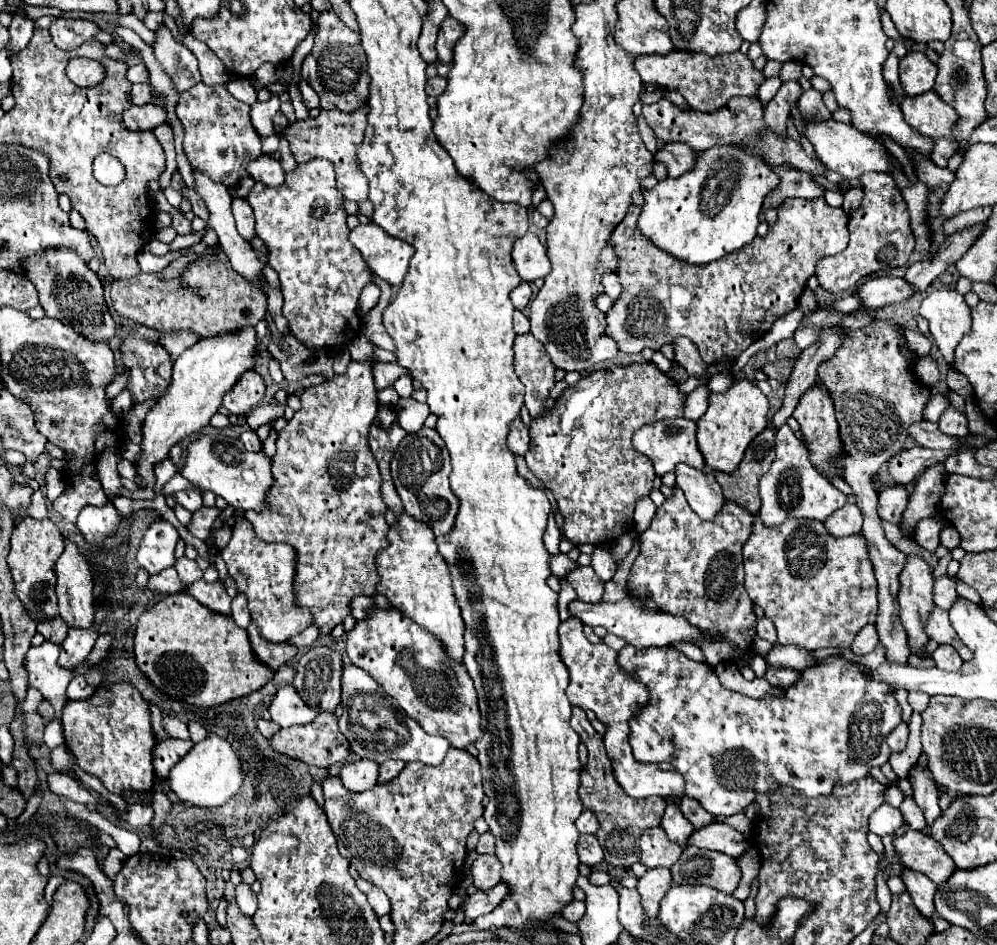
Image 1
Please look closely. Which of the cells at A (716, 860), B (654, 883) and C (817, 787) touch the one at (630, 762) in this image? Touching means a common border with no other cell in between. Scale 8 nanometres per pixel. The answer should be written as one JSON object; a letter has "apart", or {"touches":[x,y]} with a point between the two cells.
{"A":"apart","B":"apart","C":{"touches":[637,712]}}

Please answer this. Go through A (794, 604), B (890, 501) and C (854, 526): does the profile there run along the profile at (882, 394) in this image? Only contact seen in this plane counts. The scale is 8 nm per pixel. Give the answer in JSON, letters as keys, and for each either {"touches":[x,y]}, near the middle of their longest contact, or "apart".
{"A":{"touches":[874,575]},"B":{"touches":[877,507]},"C":{"touches":[861,515]}}

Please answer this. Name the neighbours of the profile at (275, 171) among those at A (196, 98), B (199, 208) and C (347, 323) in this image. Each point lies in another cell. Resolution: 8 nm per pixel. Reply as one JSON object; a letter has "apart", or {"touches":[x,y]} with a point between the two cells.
{"A":{"touches":[251,161]},"B":"apart","C":{"touches":[272,187]}}

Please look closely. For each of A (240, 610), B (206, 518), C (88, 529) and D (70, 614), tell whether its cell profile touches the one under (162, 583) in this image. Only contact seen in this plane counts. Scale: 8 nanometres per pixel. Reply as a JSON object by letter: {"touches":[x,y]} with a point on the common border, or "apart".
{"A":"apart","B":"apart","C":"apart","D":"apart"}

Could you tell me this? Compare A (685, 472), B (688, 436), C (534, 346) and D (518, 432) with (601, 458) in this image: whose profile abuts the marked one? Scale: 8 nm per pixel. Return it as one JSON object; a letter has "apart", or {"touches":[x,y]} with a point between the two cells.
{"A":"apart","B":{"touches":[642,453]},"C":{"touches":[540,415]},"D":{"touches":[529,442]}}

